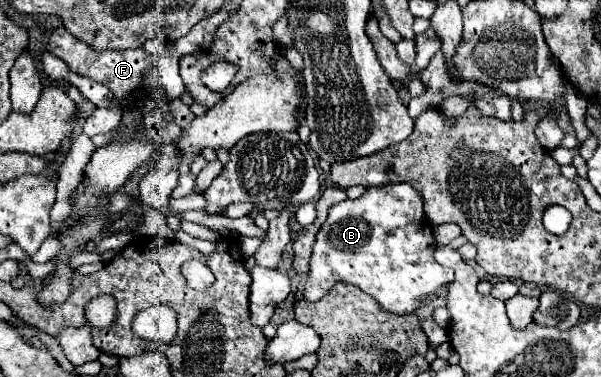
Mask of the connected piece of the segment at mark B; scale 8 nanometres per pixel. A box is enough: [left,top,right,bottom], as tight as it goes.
[304,183,454,315]

